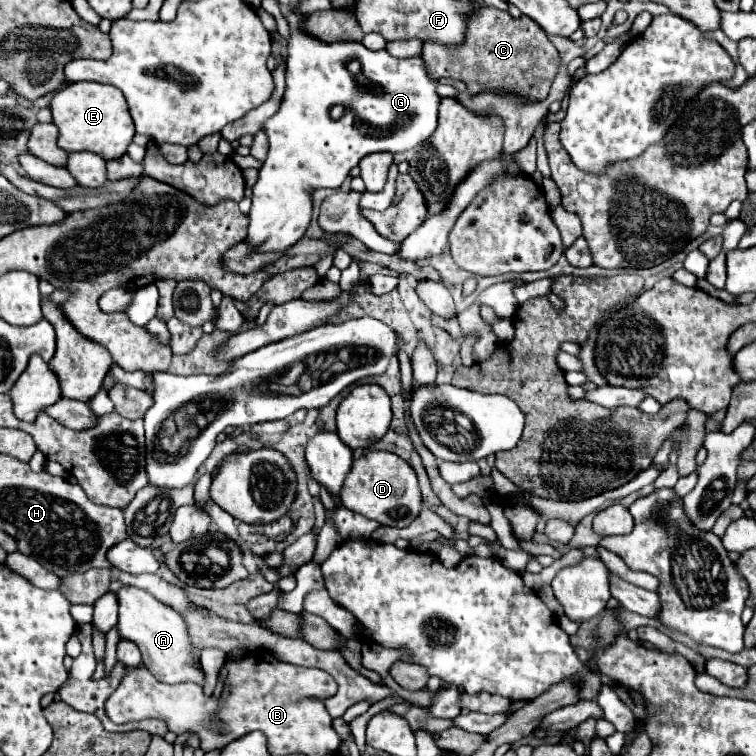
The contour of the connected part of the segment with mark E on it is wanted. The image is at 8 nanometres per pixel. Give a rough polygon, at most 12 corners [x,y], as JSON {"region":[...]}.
{"region":[[70,83],[50,103],[58,145],[112,161],[136,133],[112,85]]}

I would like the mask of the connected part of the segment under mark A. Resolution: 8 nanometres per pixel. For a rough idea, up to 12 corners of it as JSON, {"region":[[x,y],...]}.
{"region":[[118,591],[118,631],[162,683],[206,685],[184,617]]}

